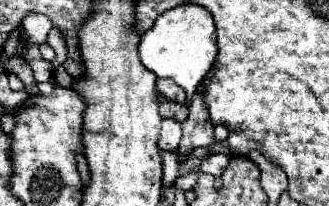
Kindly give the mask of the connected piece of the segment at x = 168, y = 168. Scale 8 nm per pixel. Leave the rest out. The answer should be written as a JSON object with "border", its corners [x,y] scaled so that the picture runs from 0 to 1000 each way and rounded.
{"border":[[[495,743],[495,917],[520,908],[544,850],[544,772],[532,743]]]}

